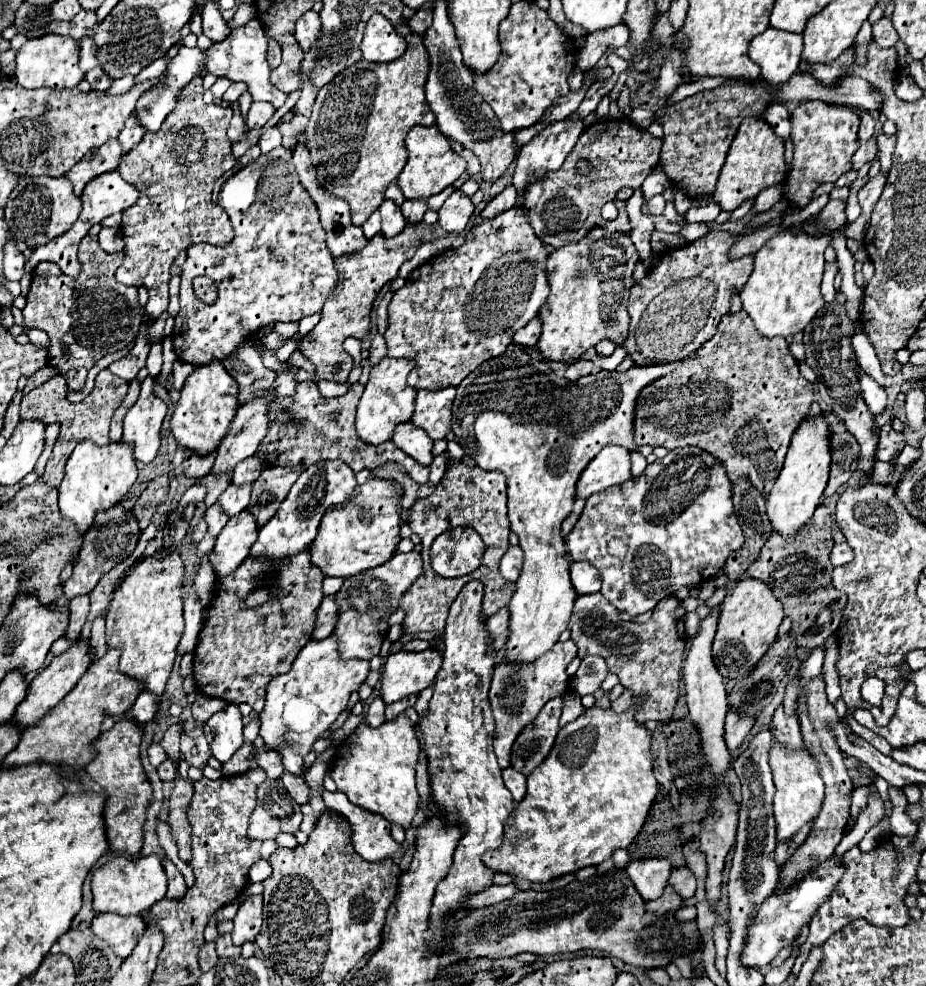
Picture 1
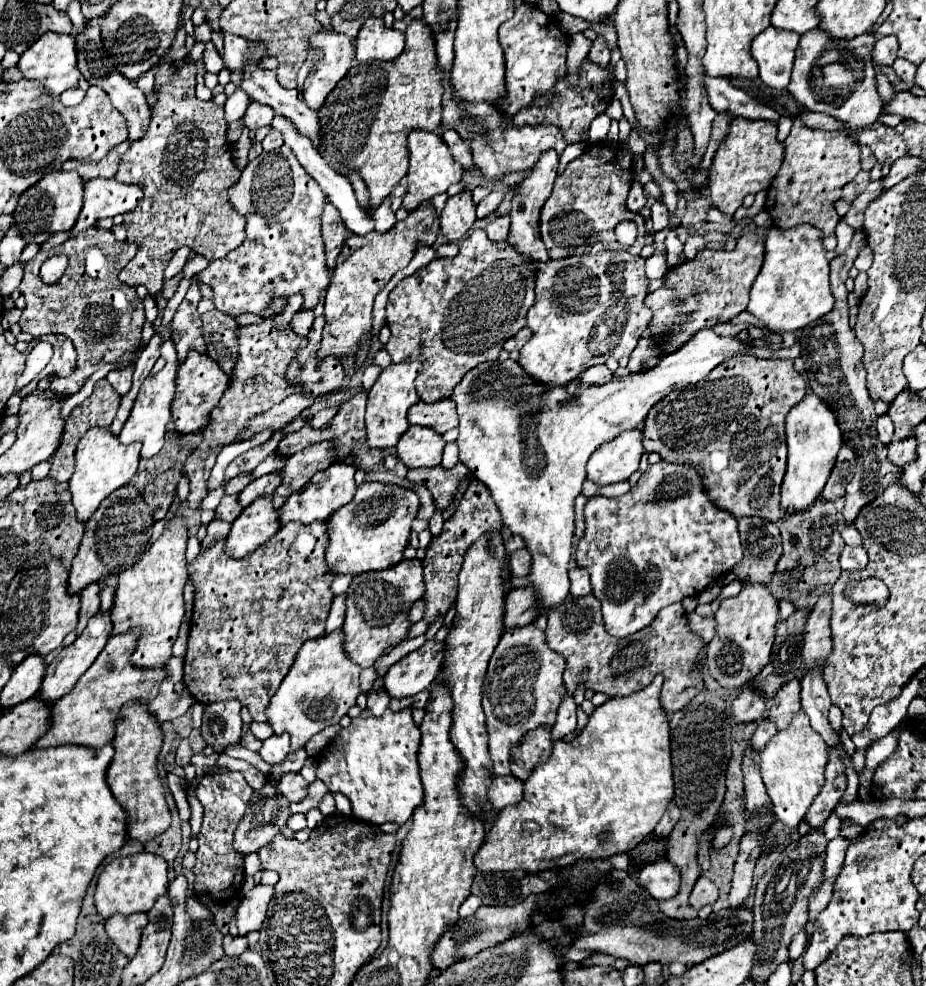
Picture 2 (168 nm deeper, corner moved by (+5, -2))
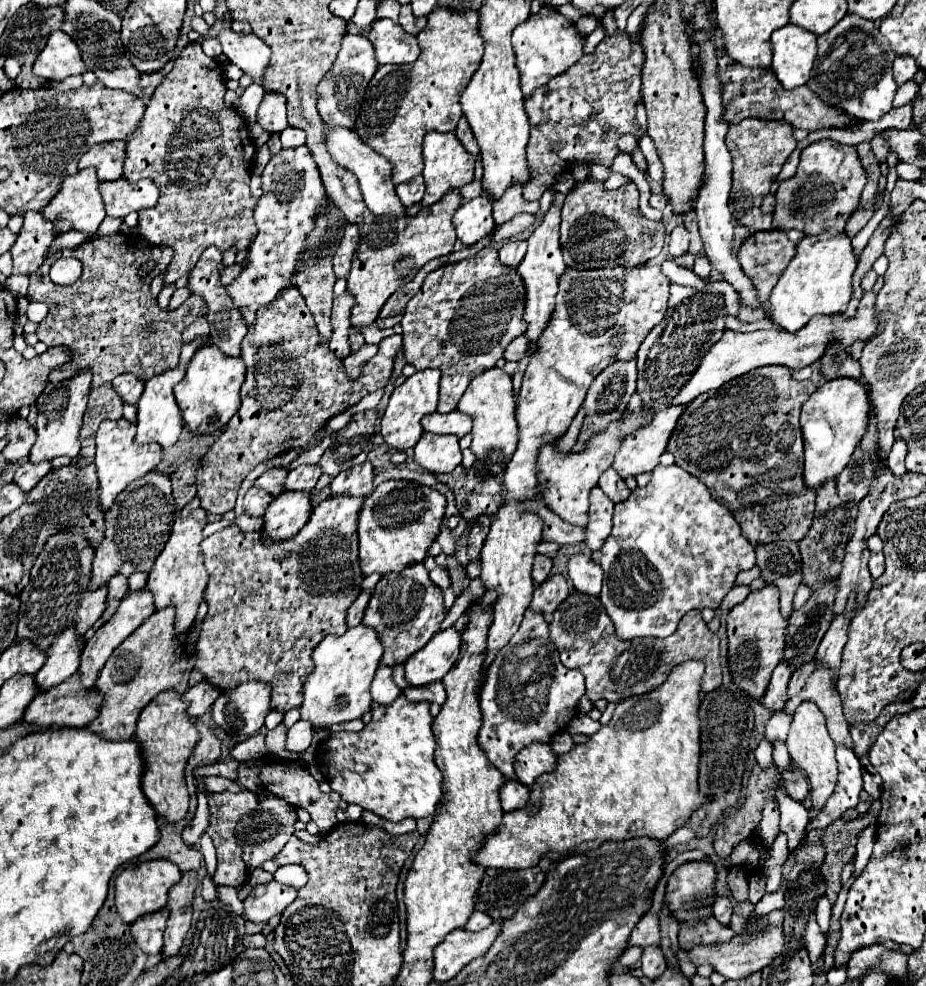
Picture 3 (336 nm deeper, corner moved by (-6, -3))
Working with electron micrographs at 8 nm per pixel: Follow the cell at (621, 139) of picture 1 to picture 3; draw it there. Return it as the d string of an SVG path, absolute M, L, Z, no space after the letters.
M583 179L573 185L565 197L561 211L561 249L567 267L595 269L615 265L639 265L657 257L663 249L665 227L661 221L635 221L635 209L639 207L639 191L633 181L619 189L605 191L603 183Z

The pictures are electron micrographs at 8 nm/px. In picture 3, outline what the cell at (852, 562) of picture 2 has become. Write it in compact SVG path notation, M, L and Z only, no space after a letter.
M871 553L869 557L869 573L873 579L877 579L879 575L883 575L885 571L885 559L883 559L883 553Z

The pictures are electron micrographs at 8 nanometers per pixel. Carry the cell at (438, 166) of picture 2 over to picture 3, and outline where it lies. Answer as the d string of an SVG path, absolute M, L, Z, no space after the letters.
M429 131L425 135L425 141L423 141L423 157L425 157L425 169L423 169L425 197L421 201L423 207L429 207L429 205L437 203L449 189L461 189L463 185L473 181L475 157L463 149L463 145L455 137L455 133Z

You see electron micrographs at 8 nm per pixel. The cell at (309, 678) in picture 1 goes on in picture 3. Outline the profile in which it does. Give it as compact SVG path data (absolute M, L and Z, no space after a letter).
M357 625L345 635L327 635L313 649L313 671L303 683L303 703L299 707L301 721L309 721L313 729L323 729L335 723L361 719L371 709L369 685L383 655L381 641L371 627Z

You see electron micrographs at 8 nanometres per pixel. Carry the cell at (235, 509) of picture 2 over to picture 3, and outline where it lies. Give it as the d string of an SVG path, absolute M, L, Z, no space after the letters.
M251 487L247 493L245 493L245 499L243 499L243 509L247 515L251 517L261 517L267 509L267 503L271 501L271 495L263 489L257 489L257 487Z

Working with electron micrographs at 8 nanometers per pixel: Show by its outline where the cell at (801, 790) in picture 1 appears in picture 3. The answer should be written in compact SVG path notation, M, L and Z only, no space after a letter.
M803 701L797 707L785 745L787 745L789 755L791 755L791 767L795 767L807 775L807 781L811 785L811 789L809 789L811 813L817 813L827 803L827 799L831 797L831 793L835 789L837 759L835 759L835 743L833 743L827 727L825 727L825 715L821 713L821 709L815 703Z

